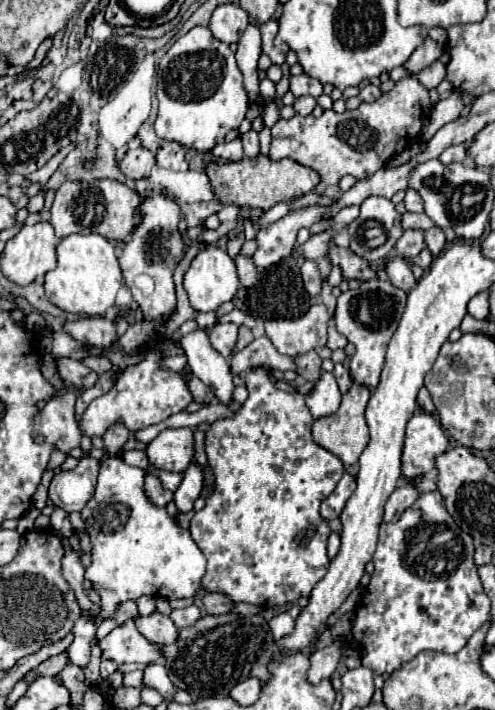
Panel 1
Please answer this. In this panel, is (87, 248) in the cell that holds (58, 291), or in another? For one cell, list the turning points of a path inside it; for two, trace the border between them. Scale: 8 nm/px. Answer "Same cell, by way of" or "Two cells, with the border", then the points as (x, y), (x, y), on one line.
Same cell, by way of (68, 288), (89, 264)

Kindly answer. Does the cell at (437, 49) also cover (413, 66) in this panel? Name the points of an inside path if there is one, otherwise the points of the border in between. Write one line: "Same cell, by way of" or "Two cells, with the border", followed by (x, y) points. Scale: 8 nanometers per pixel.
Same cell, by way of (420, 62)

